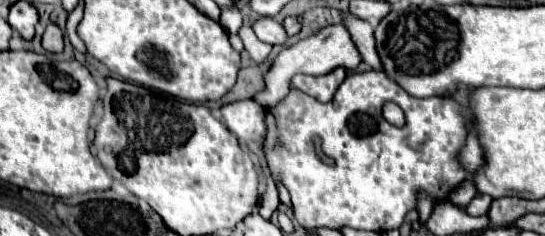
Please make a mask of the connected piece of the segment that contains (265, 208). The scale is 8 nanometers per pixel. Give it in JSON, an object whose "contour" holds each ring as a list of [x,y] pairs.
{"contour":[[[266,185],[266,193],[262,195],[262,201],[260,201],[260,215],[264,219],[270,219],[270,215],[276,211],[280,199],[278,199],[278,189],[274,185]]]}

